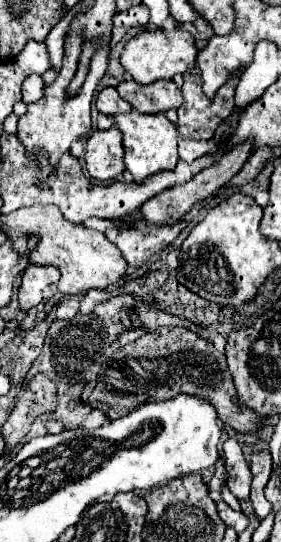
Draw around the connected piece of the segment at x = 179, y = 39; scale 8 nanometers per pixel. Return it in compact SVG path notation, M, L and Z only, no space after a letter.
M157 28L157 30L141 32L133 40L129 40L121 54L121 64L133 76L133 80L137 80L139 84L151 84L161 78L169 80L175 74L185 74L195 70L197 54L199 50L195 48L195 38L189 32Z

